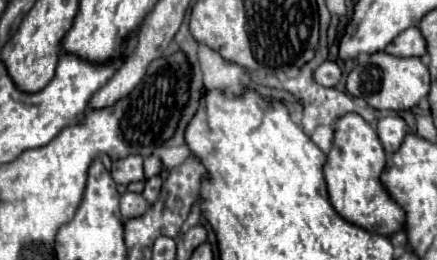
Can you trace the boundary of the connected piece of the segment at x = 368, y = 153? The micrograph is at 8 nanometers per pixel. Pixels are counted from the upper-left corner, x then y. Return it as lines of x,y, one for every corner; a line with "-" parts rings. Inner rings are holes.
348,113
336,121
334,145
324,165
324,177
328,183
328,195
332,207
350,223
384,237
392,237
404,229
404,209
388,195
380,181
380,173
386,167
386,153
368,121
358,113

